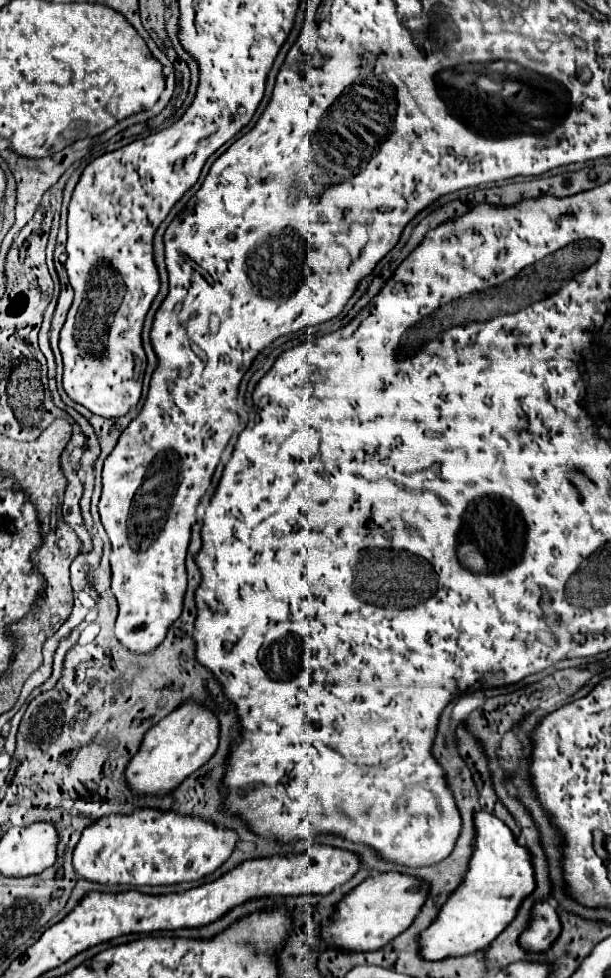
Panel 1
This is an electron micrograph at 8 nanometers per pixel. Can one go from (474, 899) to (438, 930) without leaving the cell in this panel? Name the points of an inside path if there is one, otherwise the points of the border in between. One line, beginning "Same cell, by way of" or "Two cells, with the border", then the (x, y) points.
Same cell, by way of (462, 924)

